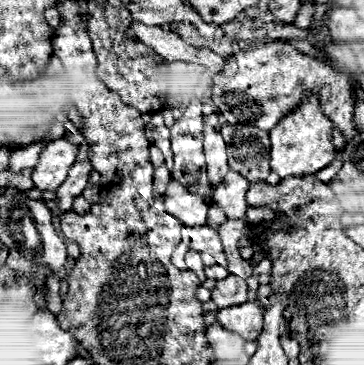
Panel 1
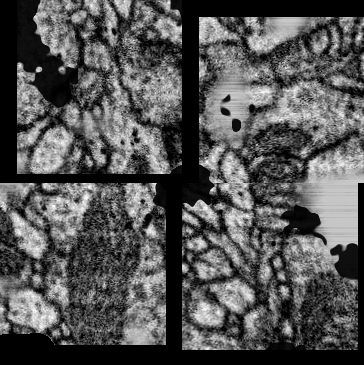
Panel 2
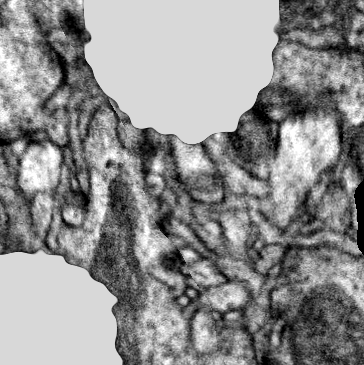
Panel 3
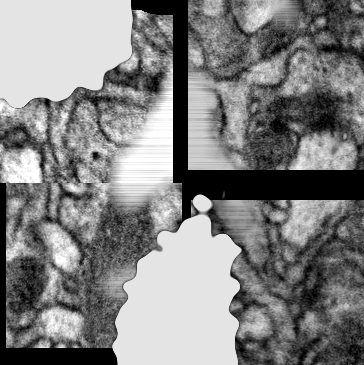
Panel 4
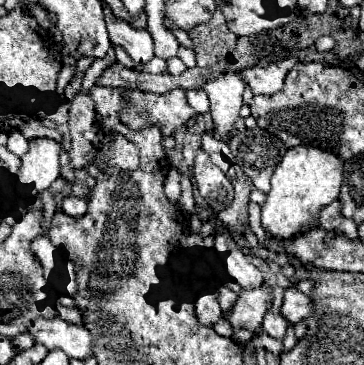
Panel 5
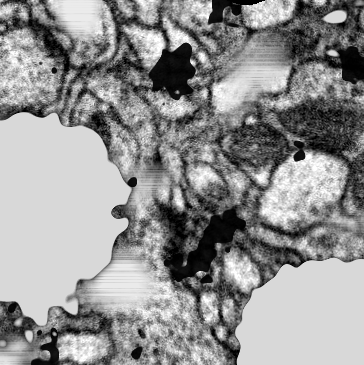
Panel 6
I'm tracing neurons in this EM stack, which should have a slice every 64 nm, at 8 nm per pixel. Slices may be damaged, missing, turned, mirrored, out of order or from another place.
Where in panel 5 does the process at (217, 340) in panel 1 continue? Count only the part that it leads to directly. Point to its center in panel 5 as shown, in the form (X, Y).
(208, 313)

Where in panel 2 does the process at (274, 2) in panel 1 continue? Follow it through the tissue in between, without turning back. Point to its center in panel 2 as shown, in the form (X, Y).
(318, 43)

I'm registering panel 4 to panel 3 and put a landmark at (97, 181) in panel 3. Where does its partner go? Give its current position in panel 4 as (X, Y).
(85, 173)

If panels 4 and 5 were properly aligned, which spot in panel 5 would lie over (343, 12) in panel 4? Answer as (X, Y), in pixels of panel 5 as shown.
(352, 32)

